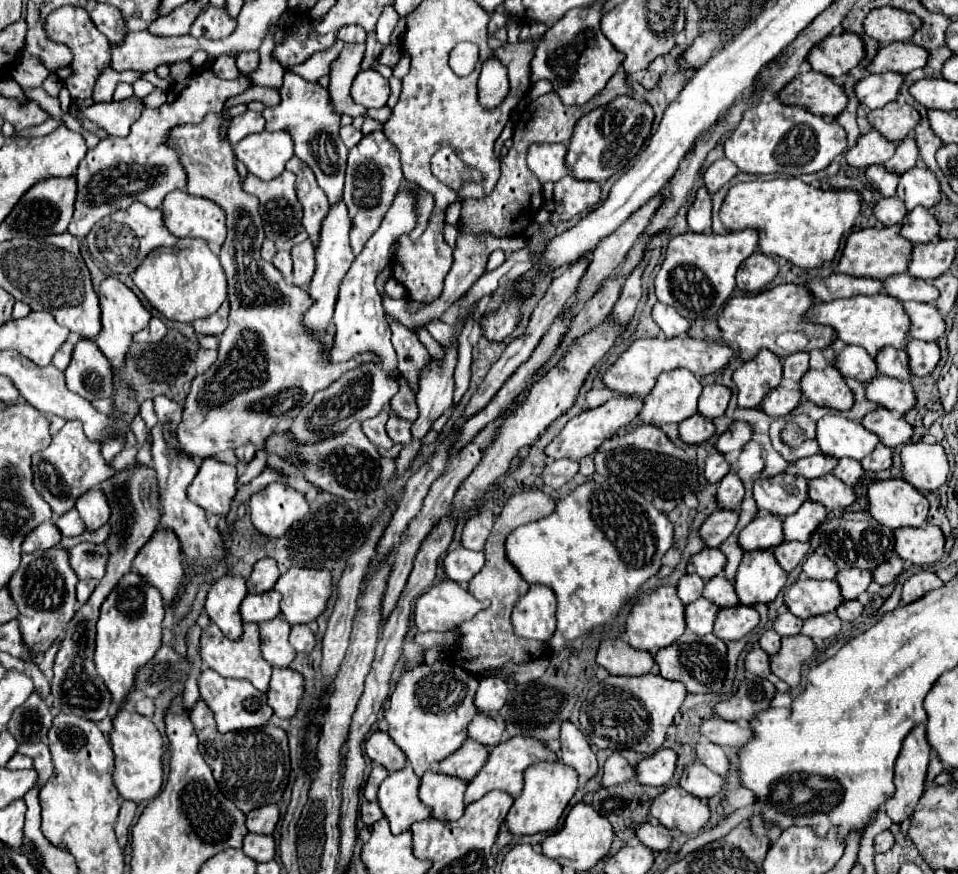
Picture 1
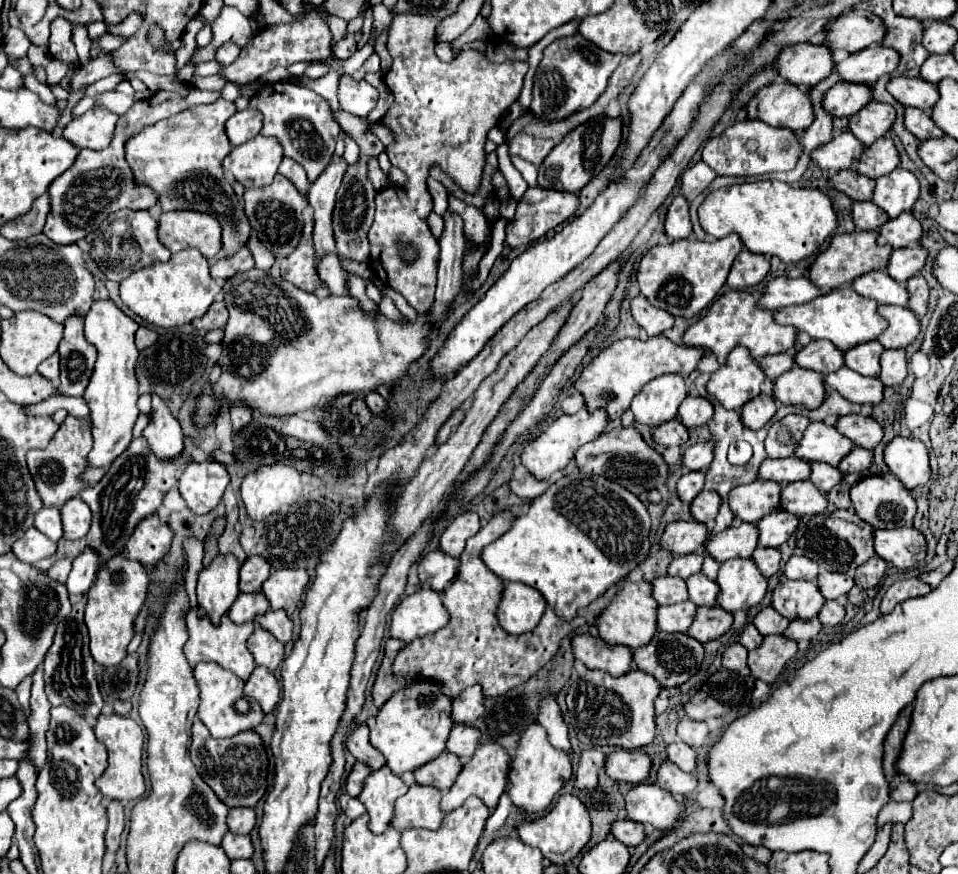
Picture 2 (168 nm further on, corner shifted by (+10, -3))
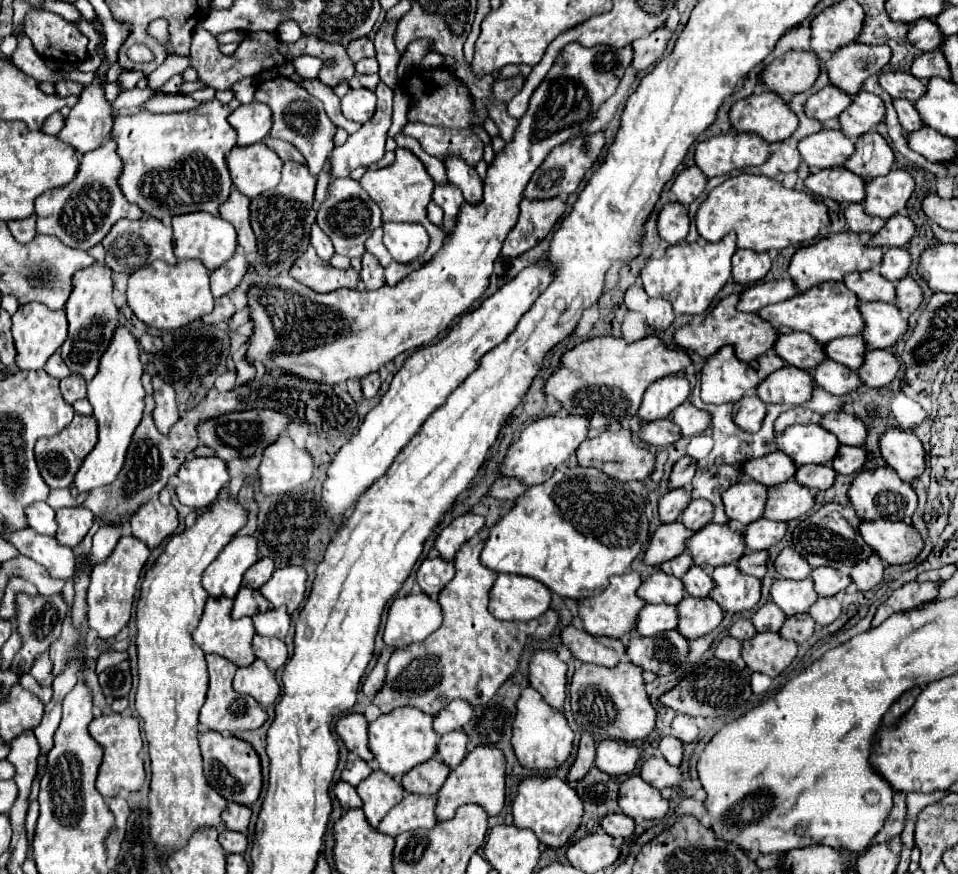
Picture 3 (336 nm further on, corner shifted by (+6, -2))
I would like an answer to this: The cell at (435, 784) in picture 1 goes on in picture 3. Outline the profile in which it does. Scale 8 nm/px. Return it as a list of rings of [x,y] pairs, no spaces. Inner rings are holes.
[[[408,793],[376,827],[376,831],[386,833],[390,837],[396,837],[404,831],[418,829],[418,827],[432,827],[436,825],[434,815],[436,799],[434,797],[422,797]]]

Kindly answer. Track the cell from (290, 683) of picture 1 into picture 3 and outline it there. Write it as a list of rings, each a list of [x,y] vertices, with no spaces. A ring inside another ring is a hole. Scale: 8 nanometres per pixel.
[[[256,659],[248,667],[240,667],[234,675],[232,685],[238,693],[252,695],[262,707],[274,703],[280,695],[280,687],[274,679],[274,673],[260,659]]]

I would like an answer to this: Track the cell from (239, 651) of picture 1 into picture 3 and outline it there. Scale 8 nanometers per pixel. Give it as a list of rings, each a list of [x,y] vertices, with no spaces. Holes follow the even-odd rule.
[[[208,597],[206,607],[204,607],[204,615],[200,619],[200,625],[192,633],[192,637],[202,647],[204,653],[216,653],[216,655],[230,659],[238,667],[246,667],[256,659],[254,651],[252,651],[252,637],[256,635],[256,631],[254,631],[250,617],[232,619],[230,609],[232,609],[232,599],[228,599],[228,597]]]

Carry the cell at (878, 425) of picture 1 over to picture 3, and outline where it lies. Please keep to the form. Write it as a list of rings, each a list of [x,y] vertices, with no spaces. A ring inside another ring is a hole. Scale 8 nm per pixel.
[[[834,411],[834,413],[826,413],[820,419],[820,425],[830,431],[832,435],[836,435],[836,439],[842,445],[856,445],[860,447],[866,441],[866,425],[854,417],[852,413],[846,411]]]

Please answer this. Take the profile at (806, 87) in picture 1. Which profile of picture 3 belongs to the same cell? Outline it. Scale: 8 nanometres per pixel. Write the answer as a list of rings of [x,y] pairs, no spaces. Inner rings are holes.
[[[762,93],[740,99],[732,105],[728,117],[734,131],[754,133],[768,143],[780,143],[788,139],[798,127],[796,115],[776,93]]]

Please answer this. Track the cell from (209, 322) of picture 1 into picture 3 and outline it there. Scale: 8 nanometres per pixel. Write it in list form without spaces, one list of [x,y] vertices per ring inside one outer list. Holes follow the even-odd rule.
[[[224,295],[224,297],[216,299],[214,309],[212,309],[208,315],[204,315],[204,317],[202,317],[202,321],[204,321],[204,323],[210,323],[210,325],[224,323],[226,319],[230,319],[230,317],[234,315],[234,311],[236,311],[236,309],[234,309],[234,305],[232,305],[230,297],[228,297],[228,295]]]

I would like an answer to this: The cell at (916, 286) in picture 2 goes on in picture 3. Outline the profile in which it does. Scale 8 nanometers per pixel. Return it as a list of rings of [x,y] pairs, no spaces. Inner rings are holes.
[[[908,275],[896,283],[896,307],[900,309],[902,317],[908,319],[918,305],[922,303],[922,289],[918,283]]]

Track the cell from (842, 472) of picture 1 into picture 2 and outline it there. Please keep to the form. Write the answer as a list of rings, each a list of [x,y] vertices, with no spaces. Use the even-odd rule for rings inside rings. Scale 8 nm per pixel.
[[[812,462],[812,474],[810,480],[824,492],[832,490],[840,480],[842,480],[842,472],[834,466],[828,466],[826,462]]]

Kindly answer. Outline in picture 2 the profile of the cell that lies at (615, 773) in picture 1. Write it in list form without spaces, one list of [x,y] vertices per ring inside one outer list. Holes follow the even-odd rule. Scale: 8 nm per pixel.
[[[584,750],[582,758],[580,758],[580,766],[576,772],[576,788],[586,788],[586,790],[594,790],[600,770],[604,768],[604,758],[606,754],[600,750]]]

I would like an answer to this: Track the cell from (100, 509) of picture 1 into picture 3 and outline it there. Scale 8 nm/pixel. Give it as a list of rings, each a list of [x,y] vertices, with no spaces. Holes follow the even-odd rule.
[[[70,507],[56,511],[56,523],[58,523],[56,531],[58,543],[66,547],[76,547],[90,531],[94,517],[92,511],[88,511],[86,507]]]

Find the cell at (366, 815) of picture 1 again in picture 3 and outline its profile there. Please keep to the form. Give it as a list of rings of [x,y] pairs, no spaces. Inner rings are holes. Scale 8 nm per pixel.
[[[338,781],[336,785],[334,785],[334,795],[336,795],[336,799],[340,801],[340,805],[342,805],[342,809],[352,809],[352,807],[362,807],[362,799],[358,797],[358,793],[356,793],[356,789],[352,787],[352,785],[348,785],[346,781]]]

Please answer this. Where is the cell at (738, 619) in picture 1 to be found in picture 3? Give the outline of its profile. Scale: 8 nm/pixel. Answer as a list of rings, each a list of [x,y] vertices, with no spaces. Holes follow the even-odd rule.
[[[686,595],[676,605],[676,611],[680,613],[680,623],[676,631],[688,639],[696,639],[710,633],[720,625],[724,617],[724,611],[720,609],[720,605],[716,605],[716,601],[712,601],[710,597],[696,599]]]

